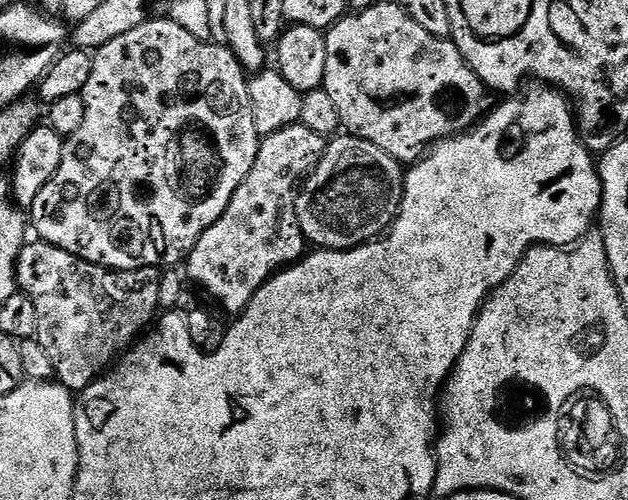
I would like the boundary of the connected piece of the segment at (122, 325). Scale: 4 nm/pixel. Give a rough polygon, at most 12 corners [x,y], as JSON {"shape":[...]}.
{"shape":[[26,243],[35,302],[56,379],[85,391],[126,351],[145,300],[110,269]]}

